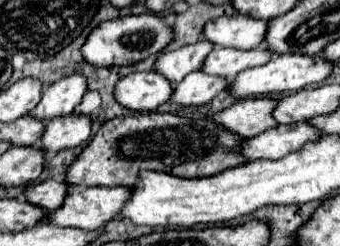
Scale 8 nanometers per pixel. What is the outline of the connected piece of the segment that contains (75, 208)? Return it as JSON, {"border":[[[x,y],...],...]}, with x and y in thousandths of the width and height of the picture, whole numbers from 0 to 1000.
{"border":[[[209,760],[179,850],[144,866],[144,907],[174,923],[291,931],[332,890],[356,890],[362,833],[385,809],[379,760]]]}

